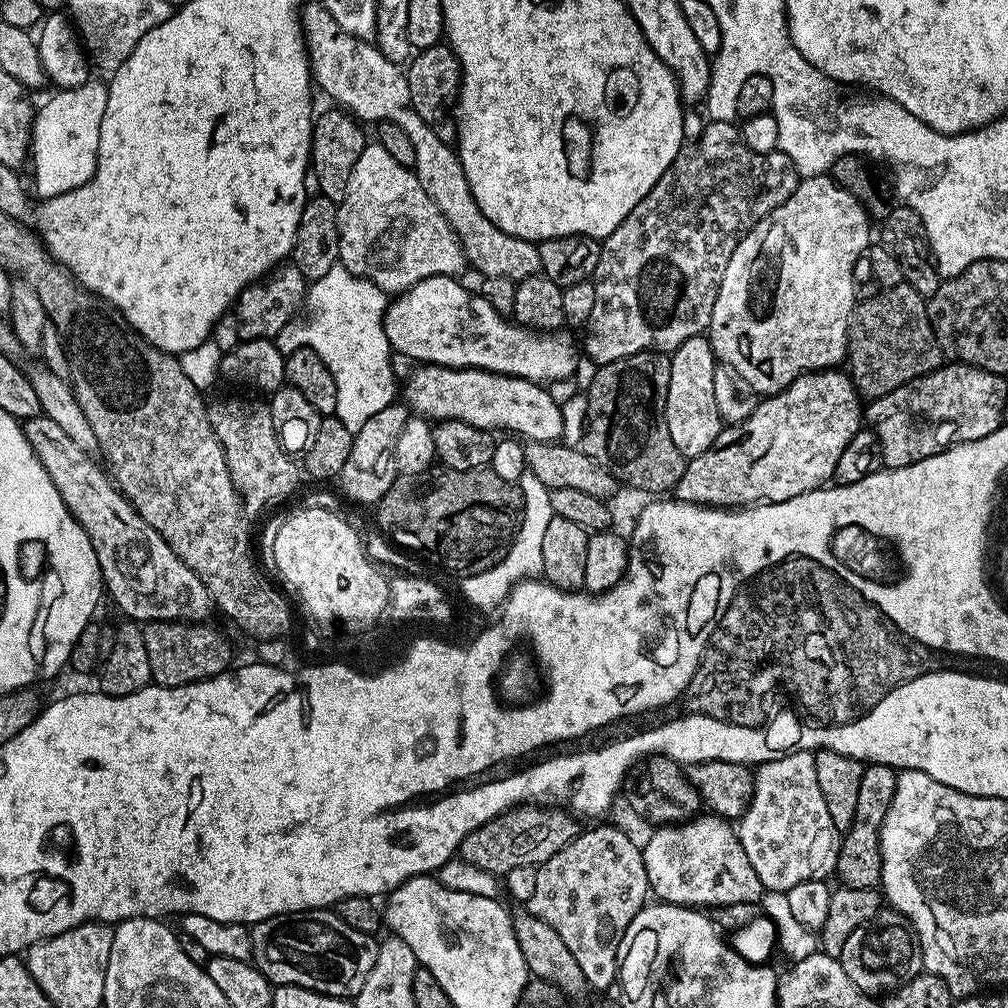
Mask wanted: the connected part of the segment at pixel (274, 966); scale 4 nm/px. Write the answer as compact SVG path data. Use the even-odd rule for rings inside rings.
M309 910L307 912L290 912L286 916L266 918L251 927L249 947L253 963L267 980L273 985L293 984L321 992L327 996L355 998L362 990L370 970L374 970L374 962L380 949L377 937L370 932L353 930L346 926L342 918L332 910Z

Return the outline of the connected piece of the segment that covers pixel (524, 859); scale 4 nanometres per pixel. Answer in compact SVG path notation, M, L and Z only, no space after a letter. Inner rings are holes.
M521 804L466 834L460 843L459 859L497 878L503 878L507 872L514 870L514 866L545 864L577 836L578 827L571 819L575 820L567 811L556 806Z

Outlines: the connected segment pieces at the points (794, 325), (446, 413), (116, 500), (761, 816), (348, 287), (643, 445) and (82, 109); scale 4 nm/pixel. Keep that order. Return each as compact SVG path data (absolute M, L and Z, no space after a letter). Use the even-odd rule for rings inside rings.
M831 175L810 176L801 179L796 185L794 194L782 202L782 206L774 209L765 220L759 220L750 231L738 242L734 254L730 254L730 266L726 266L726 274L722 274L722 286L718 290L718 298L714 302L714 314L708 323L706 333L712 344L712 352L720 364L730 366L754 386L754 390L761 394L775 394L788 388L800 376L807 372L822 372L835 369L845 363L848 355L848 323L852 320L852 310L858 303L856 296L856 263L861 263L862 257L870 247L868 240L868 211L850 194L832 179Z
M426 364L415 370L417 372L409 378L408 385L405 388L403 385L402 396L413 413L429 421L461 420L489 430L505 428L508 431L505 433L515 434L525 441L556 442L563 437L561 401L556 401L543 384L481 368L443 368Z
M43 414L32 416L23 421L22 427L34 454L38 454L38 462L42 462L46 474L50 474L50 482L54 482L54 486L58 490L58 494L62 494L69 512L86 530L90 542L94 546L94 554L98 554L98 566L102 570L107 595L109 597L112 595L113 602L128 615L125 617L132 622L207 621L208 615L214 612L214 605L206 586L200 581L198 574L194 574L194 570L190 570L190 566L186 566L186 562L182 562L182 558L178 558L178 554L174 554L174 550L170 550L170 546L162 538L162 534L158 534L158 530L154 530L154 526L147 524L136 513L134 506L110 479L109 473L99 463L96 465L92 461L93 457L84 452L82 446L76 445L58 427L58 422L54 422L48 416Z
M796 749L794 752L785 753L778 760L768 760L766 763L759 765L755 769L753 776L755 778L754 794L752 795L750 806L738 821L738 835L742 850L746 850L746 858L750 858L750 866L754 866L754 874L758 874L762 886L769 892L788 893L791 888L798 886L798 882L810 882L811 880L827 881L836 870L842 834L830 819L830 810L826 810L826 798L822 798L822 790L819 789L815 753L809 749Z
M341 263L330 266L322 278L311 281L306 288L306 312L320 320L320 328L303 328L299 322L287 324L275 336L278 350L285 354L309 348L326 362L338 386L337 418L353 434L378 410L397 399L396 372L392 369L394 353L386 338L384 312L390 303L389 293L358 274L350 274Z
M655 350L639 352L618 362L599 365L588 384L588 423L584 430L582 450L594 462L606 466L621 485L629 484L640 492L668 494L682 478L686 457L674 446L670 430L666 426L666 394L670 386L670 359L665 353Z
M89 78L82 86L53 93L41 108L39 105L32 121L30 164L36 167L36 192L40 198L74 190L94 174L108 86L103 79Z

